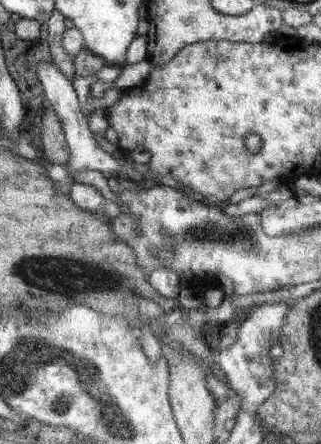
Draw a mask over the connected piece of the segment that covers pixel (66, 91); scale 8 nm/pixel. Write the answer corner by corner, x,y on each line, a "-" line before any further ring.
40,62
37,67
37,78
40,80
46,105
52,108
60,123
62,124
63,130
65,131
65,140
69,145
71,153
70,159
67,161
67,165
70,166
70,171
82,171
84,169
94,169
100,172
113,172
116,175
124,174
126,167
120,165
117,159
112,154
108,154
96,143
96,140
88,127
88,120
78,104
78,98
76,91
72,87
72,82
68,80
64,74
50,62

